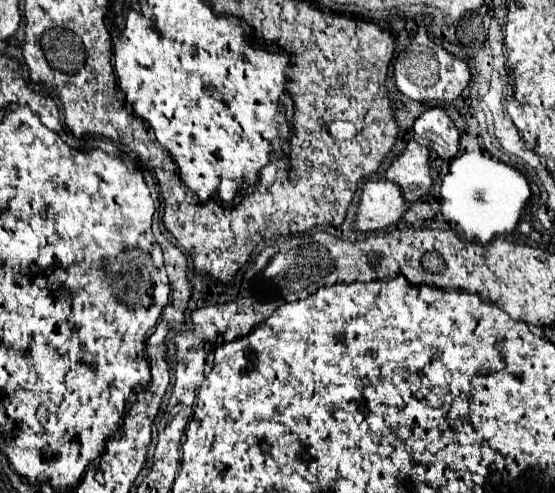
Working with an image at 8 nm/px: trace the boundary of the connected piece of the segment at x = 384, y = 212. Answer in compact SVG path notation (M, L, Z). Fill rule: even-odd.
M376 180L366 182L362 186L358 212L354 218L354 230L356 232L374 232L382 230L390 224L396 224L408 204L402 198L402 192L398 186L394 186L388 180Z

